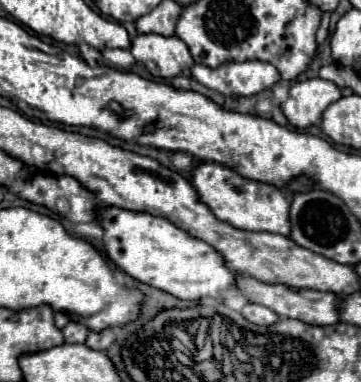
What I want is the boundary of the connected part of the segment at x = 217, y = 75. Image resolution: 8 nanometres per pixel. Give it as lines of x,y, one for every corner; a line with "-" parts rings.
229,60
217,68
193,64
189,70
197,82
227,96
251,96
265,88
271,88
281,78
275,66
261,60

